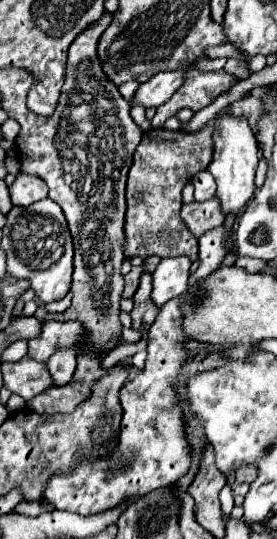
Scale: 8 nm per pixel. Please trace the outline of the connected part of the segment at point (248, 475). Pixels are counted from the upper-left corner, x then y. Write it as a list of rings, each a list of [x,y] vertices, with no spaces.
[[[246,465],[236,471],[236,483],[252,483],[256,477],[258,477],[258,469],[254,465]]]

